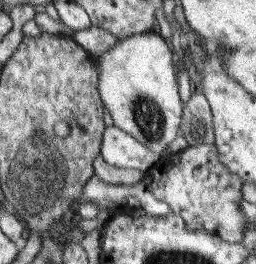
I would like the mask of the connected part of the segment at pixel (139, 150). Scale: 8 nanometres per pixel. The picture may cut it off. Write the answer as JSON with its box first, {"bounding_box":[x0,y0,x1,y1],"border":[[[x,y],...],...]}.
{"bounding_box":[100,125,160,173],"border":[[[116,125],[106,126],[103,132],[100,157],[118,168],[133,168],[147,173],[155,167],[160,158],[149,148],[137,142],[133,135],[120,130]]]}

